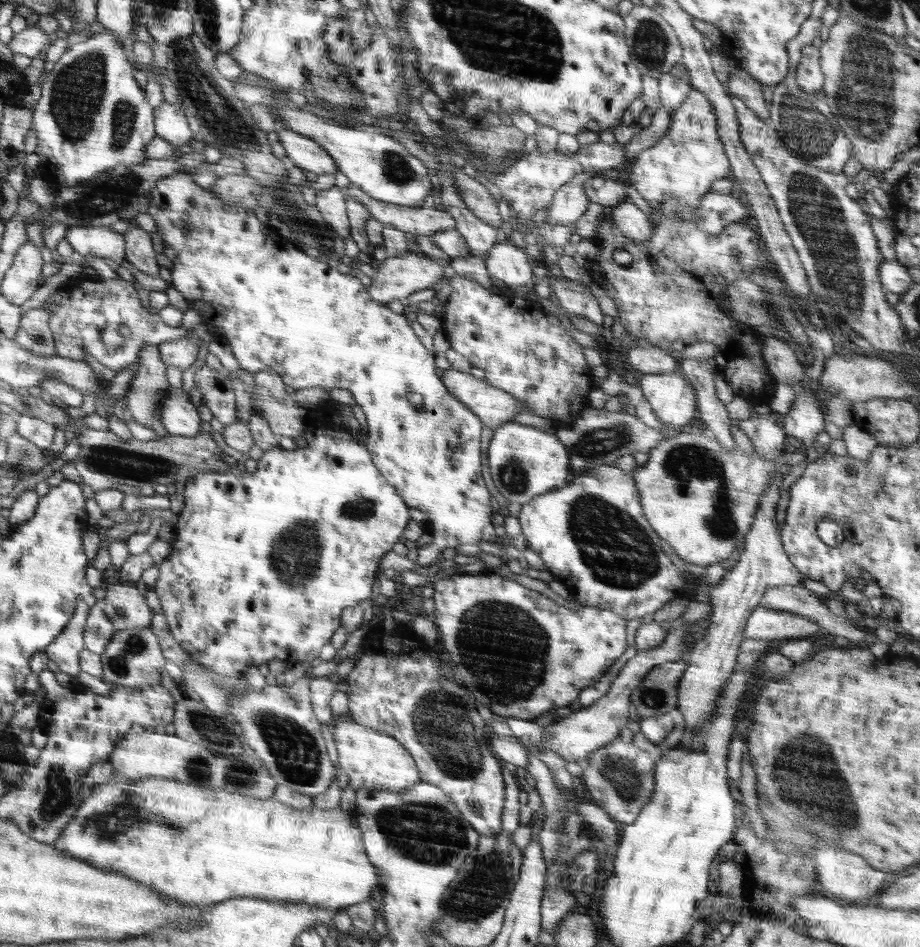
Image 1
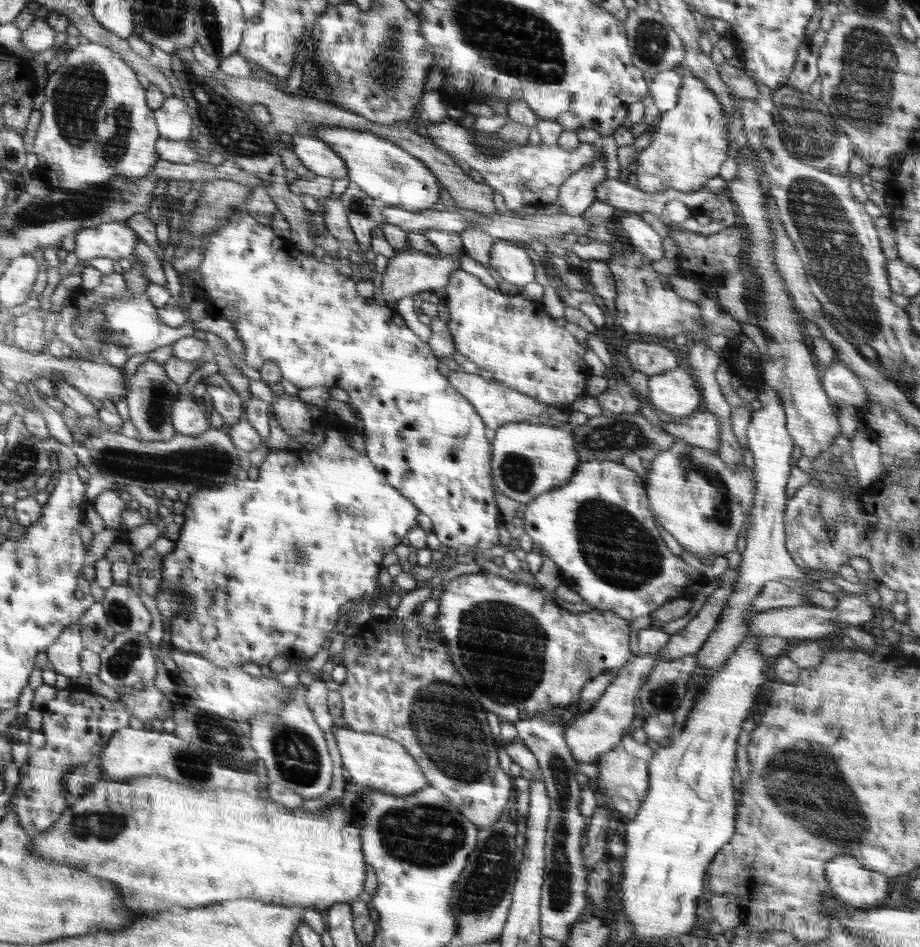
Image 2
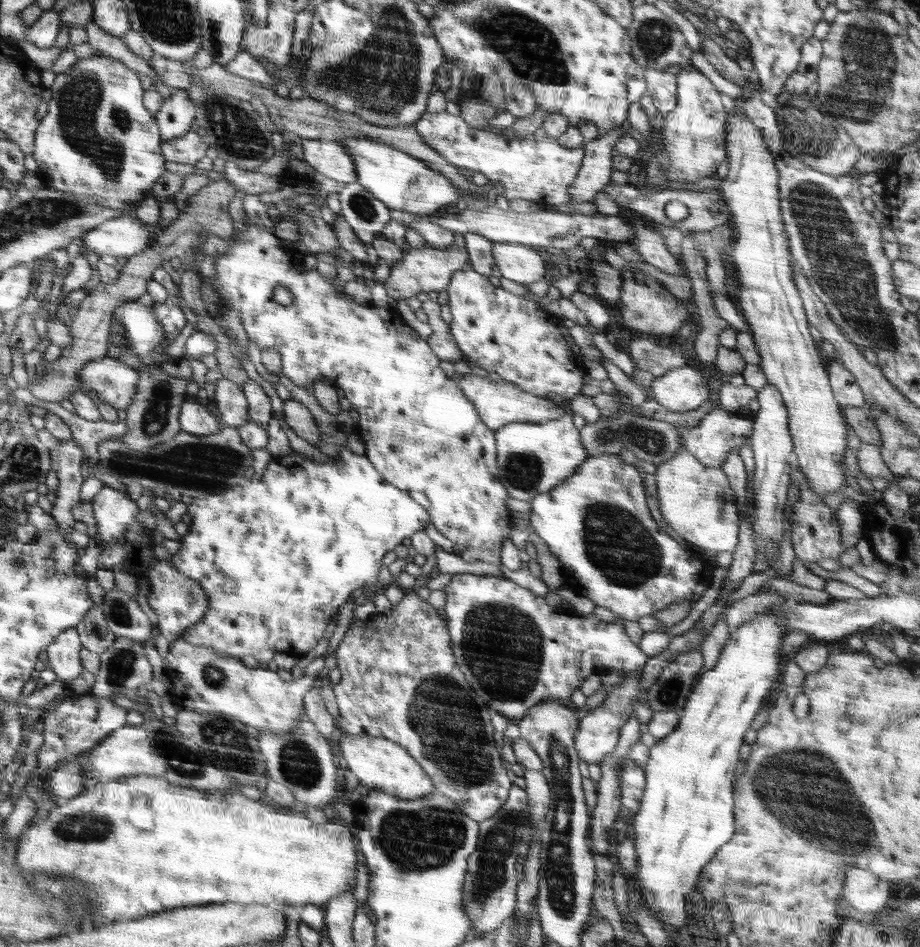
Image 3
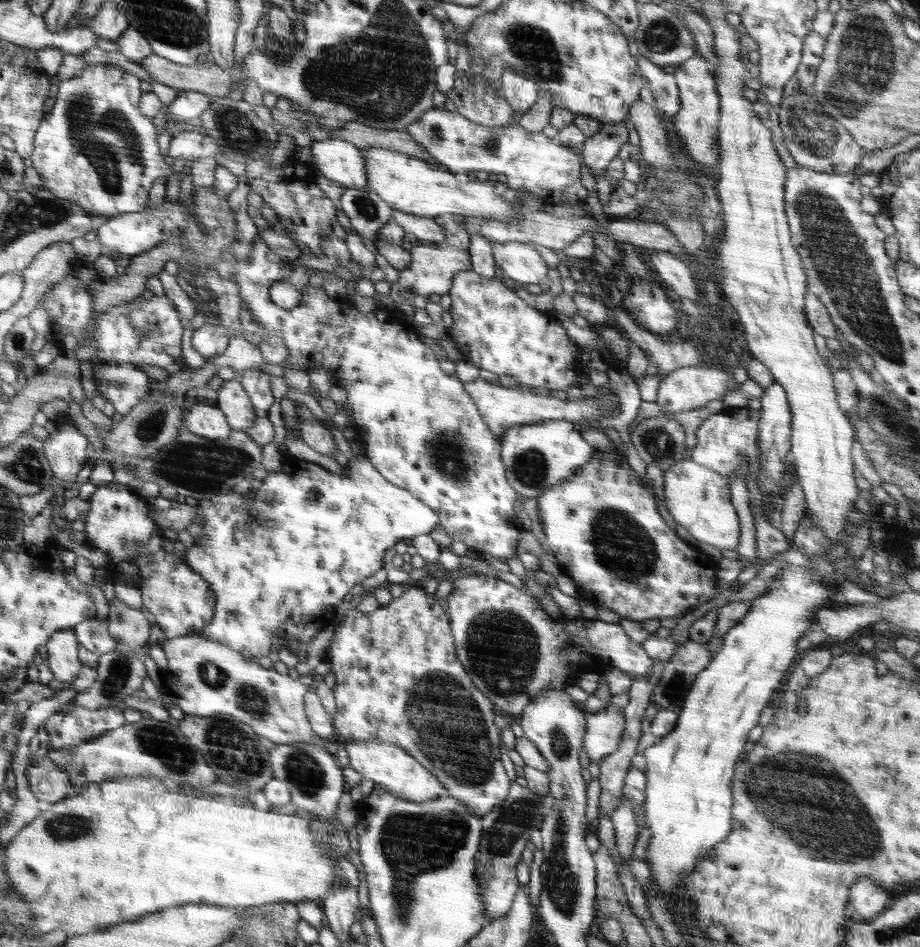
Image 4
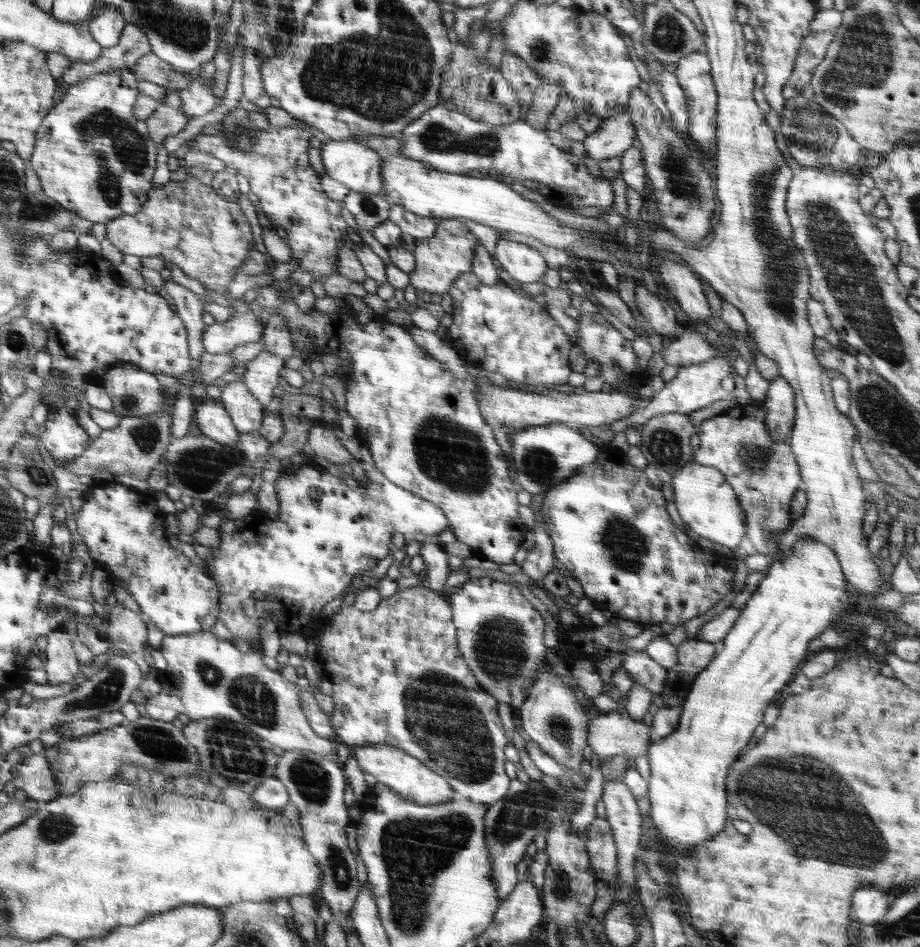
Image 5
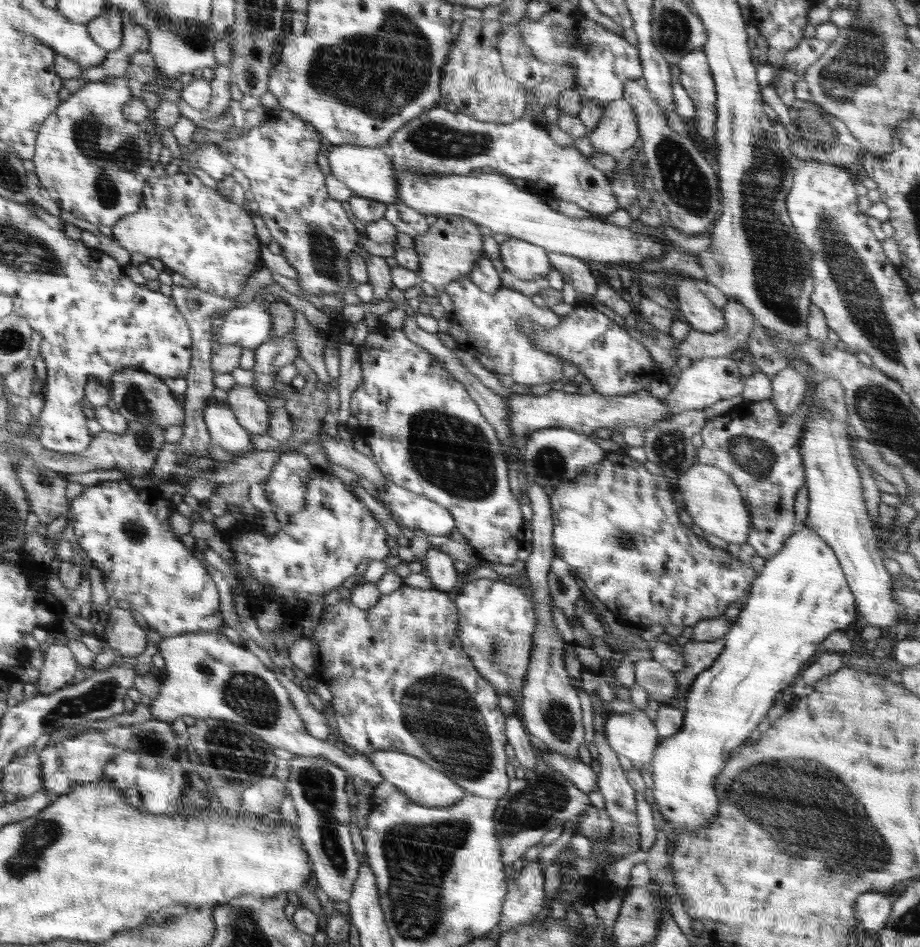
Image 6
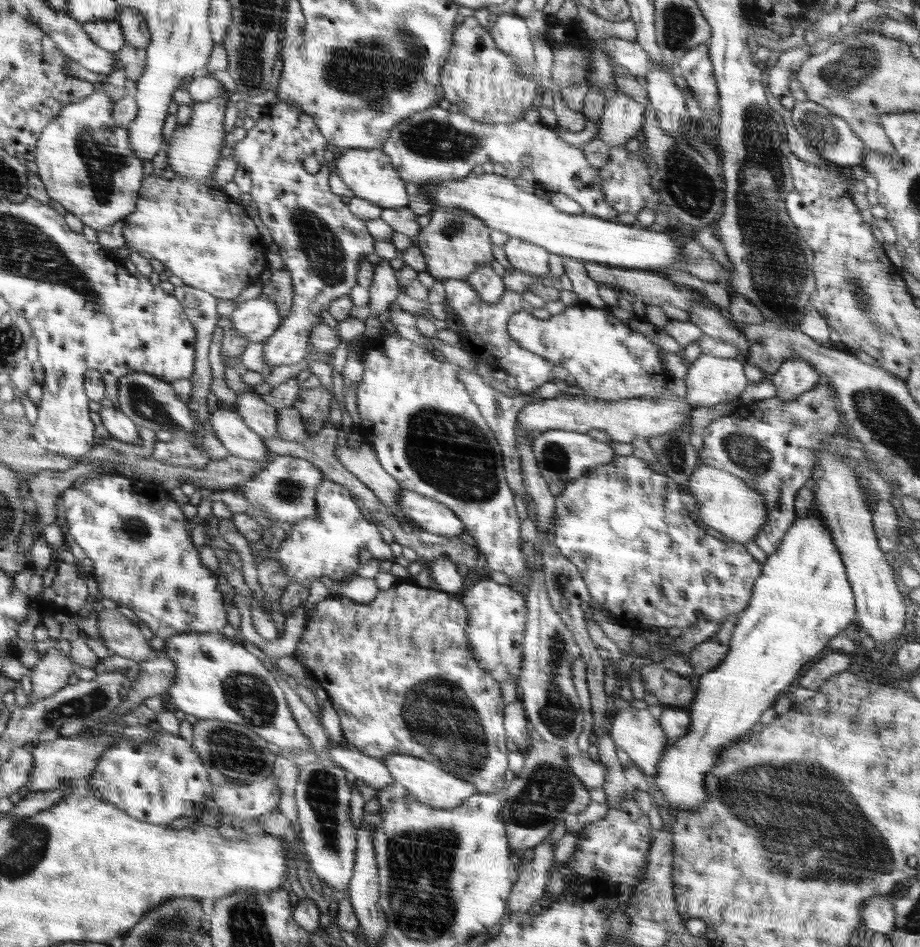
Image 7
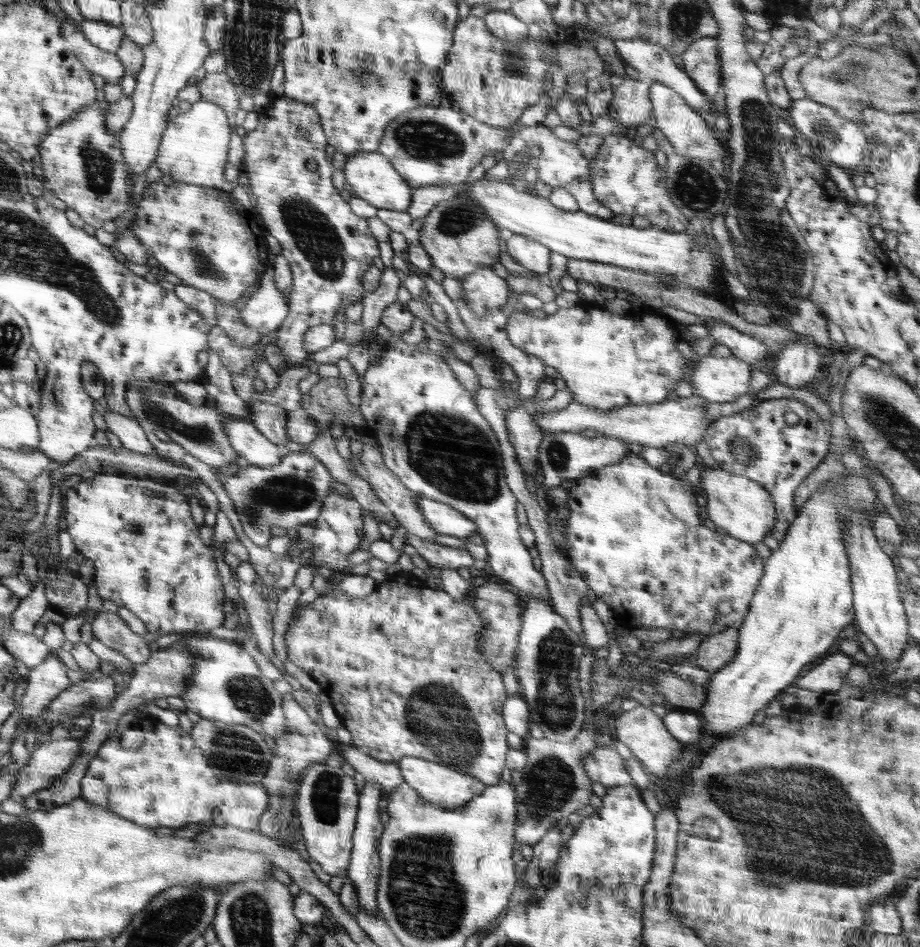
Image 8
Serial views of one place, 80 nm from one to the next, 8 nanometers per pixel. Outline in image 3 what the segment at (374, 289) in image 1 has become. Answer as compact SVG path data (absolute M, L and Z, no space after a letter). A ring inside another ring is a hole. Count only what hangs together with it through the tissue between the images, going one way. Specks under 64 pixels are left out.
M452 233L454 243L448 249L440 250L433 247L424 249L406 248L404 258L398 260L398 264L390 267L390 275L383 280L386 292L390 298L399 301L414 296L425 297L426 293L442 292L447 290L452 275L456 271L468 270L471 268L468 252L466 251L465 238L462 233Z

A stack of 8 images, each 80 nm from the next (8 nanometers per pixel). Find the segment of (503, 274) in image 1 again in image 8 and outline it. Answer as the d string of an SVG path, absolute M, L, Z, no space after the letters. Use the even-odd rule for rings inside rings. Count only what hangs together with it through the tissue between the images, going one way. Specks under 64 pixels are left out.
M514 234L507 242L508 254L520 266L538 274L547 274L550 268L552 251L536 240Z

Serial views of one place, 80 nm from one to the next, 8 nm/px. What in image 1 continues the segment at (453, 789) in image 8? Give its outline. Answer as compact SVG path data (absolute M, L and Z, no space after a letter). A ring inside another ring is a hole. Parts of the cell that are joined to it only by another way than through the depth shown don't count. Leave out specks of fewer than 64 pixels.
M348 719L335 720L332 731L338 751L339 768L348 777L354 791L380 789L404 792L421 779L413 756L388 734L364 728Z

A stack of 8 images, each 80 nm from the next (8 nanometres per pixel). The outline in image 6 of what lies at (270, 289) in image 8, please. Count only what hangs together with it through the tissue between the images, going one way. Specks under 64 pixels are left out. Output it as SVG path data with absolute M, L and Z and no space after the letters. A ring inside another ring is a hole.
M260 299L251 301L244 307L234 307L227 312L225 322L213 332L211 341L218 348L227 344L239 344L255 349L272 334L272 317L267 305Z

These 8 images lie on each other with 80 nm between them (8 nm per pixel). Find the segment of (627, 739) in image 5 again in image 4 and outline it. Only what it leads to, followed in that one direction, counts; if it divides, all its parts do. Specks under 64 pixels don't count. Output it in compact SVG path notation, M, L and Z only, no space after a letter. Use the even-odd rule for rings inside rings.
M609 703L597 712L586 714L583 749L591 762L598 763L612 754L624 738L626 720L622 707Z

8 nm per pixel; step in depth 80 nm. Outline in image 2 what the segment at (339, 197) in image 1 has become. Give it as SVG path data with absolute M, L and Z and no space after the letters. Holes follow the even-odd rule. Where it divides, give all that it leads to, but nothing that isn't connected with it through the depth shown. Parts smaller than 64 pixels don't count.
M330 194L326 197L326 200L324 200L324 207L326 207L326 212L324 212L324 214L322 214L318 210L318 213L320 213L322 216L324 216L324 223L326 223L326 227L328 228L328 233L332 234L332 236L334 236L334 238L336 238L336 241L342 247L342 250L344 253L356 252L359 256L361 256L364 259L366 257L366 252L364 252L364 251L362 251L362 249L360 249L360 245L358 245L355 235L352 233L351 227L349 226L349 222L347 220L347 214L345 213L341 200L339 198L332 198L332 195Z

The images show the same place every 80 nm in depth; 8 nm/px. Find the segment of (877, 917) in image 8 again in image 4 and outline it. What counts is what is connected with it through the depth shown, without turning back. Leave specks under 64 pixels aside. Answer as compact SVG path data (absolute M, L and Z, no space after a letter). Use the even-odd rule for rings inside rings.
M868 876L860 878L850 886L848 902L854 908L856 920L867 922L877 917L891 904L888 890L885 890L876 880L868 880Z

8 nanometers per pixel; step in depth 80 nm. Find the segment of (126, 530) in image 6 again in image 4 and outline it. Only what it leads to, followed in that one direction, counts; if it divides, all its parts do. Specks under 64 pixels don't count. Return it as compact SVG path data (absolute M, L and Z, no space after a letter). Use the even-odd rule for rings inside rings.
M112 482L98 487L88 500L90 511L85 518L87 544L100 548L112 557L110 572L126 575L141 590L143 605L152 612L156 624L166 638L196 634L208 626L215 614L217 597L210 581L178 558L173 552L164 552L154 517L136 488Z

